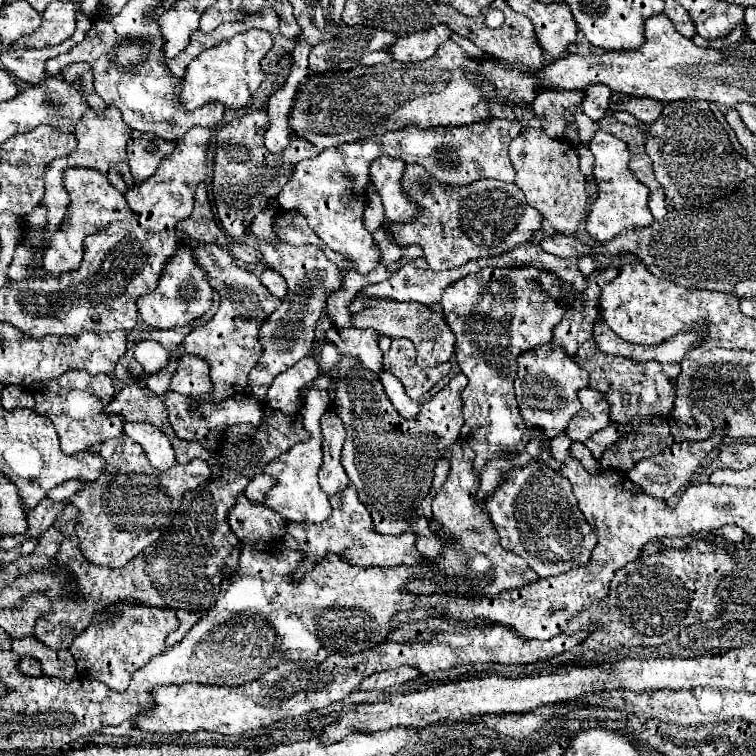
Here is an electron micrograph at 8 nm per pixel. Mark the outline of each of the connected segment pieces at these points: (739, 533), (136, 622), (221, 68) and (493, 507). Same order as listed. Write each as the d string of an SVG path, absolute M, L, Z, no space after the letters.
M724 526L724 528L722 528L722 534L724 534L724 538L730 540L730 542L740 542L740 540L744 540L744 536L746 536L746 532L744 532L740 526Z
M124 604L122 614L110 624L90 624L80 636L74 638L70 654L76 660L78 676L104 682L108 688L122 692L128 688L132 674L142 668L152 656L164 650L164 640L178 628L178 618L166 608L152 608L144 604Z
M248 30L244 34L236 34L234 38L220 42L218 46L204 50L186 66L186 74L180 80L180 106L184 110L198 110L208 102L220 102L228 112L246 108L250 98L256 94L258 86L266 78L266 74L260 70L260 60L270 48L272 38L268 36L268 32Z
M540 460L530 462L520 472L506 472L504 478L506 482L500 482L500 486L486 498L486 510L496 526L502 546L522 556L540 576L558 576L584 564L590 558L592 548L596 546L596 534L576 504L572 484L566 478L560 478L556 470L552 470Z

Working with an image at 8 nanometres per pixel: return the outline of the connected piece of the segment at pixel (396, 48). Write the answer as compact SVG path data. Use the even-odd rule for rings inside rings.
M438 24L420 32L412 32L404 38L398 38L390 52L398 62L420 62L430 58L442 42L446 42L454 32L446 24Z

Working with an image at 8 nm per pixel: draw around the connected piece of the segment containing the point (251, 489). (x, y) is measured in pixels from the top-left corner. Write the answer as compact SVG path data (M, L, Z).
M262 474L260 478L252 478L252 480L250 480L250 484L246 486L244 494L246 494L246 498L252 500L252 502L262 502L262 500L264 500L264 494L268 492L270 486L272 486L272 476Z

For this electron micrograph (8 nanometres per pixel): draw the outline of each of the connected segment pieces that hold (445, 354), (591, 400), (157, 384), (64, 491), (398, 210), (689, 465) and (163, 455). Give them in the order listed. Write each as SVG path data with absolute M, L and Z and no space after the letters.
M372 298L366 302L366 306L352 314L352 326L354 328L374 328L380 334L386 334L390 338L402 336L402 338L410 338L416 344L416 360L420 368L434 368L442 362L452 360L454 354L454 334L446 324L446 318L442 312L424 306L420 302L392 302L386 298Z
M584 388L578 394L578 398L582 402L582 408L572 418L566 434L570 436L570 440L584 442L596 430L602 430L610 424L610 420L608 420L608 402L606 402L604 392L594 390L594 388Z
M168 360L168 364L164 366L164 370L150 374L150 376L146 378L148 388L150 388L152 392L156 392L156 394L162 394L162 392L170 386L170 378L172 378L172 372L176 370L176 366L178 366L176 360Z
M68 480L68 482L52 488L52 490L48 492L48 498L56 500L56 502L68 502L70 496L72 496L78 488L82 488L82 480Z
M380 156L370 164L370 182L376 186L386 210L386 230L390 230L390 226L396 222L408 222L420 214L420 206L412 202L402 188L404 168L404 162L388 156Z
M714 438L708 440L700 440L700 442L692 442L692 440L684 440L684 442L676 442L670 448L666 448L662 454L646 458L644 464L636 464L634 470L628 472L628 478L642 488L644 494L652 496L652 498L662 498L662 500L672 500L676 496L678 490L682 490L686 486L686 482L690 480L690 476L698 470L698 466L702 464L702 460L718 446L720 442Z
M126 422L124 434L130 436L134 442L138 442L144 448L144 452L154 468L168 470L176 464L172 444L160 428L156 428L152 424L144 424L144 422Z

